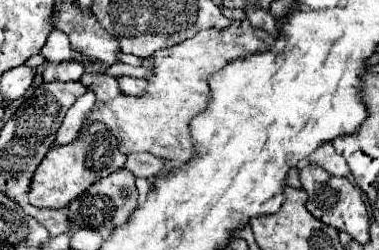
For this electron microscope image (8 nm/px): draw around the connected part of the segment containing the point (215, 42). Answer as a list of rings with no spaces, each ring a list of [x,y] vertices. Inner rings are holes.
[[[233,20],[225,30],[201,30],[193,38],[153,54],[155,76],[147,80],[147,90],[141,98],[117,96],[107,102],[97,102],[85,116],[85,124],[93,120],[107,124],[119,140],[119,150],[125,154],[149,152],[171,162],[189,162],[193,156],[189,124],[193,116],[205,112],[209,104],[207,78],[225,68],[229,60],[251,56],[253,52],[265,52],[273,46],[273,42],[275,40],[267,32],[253,28],[249,20]]]

